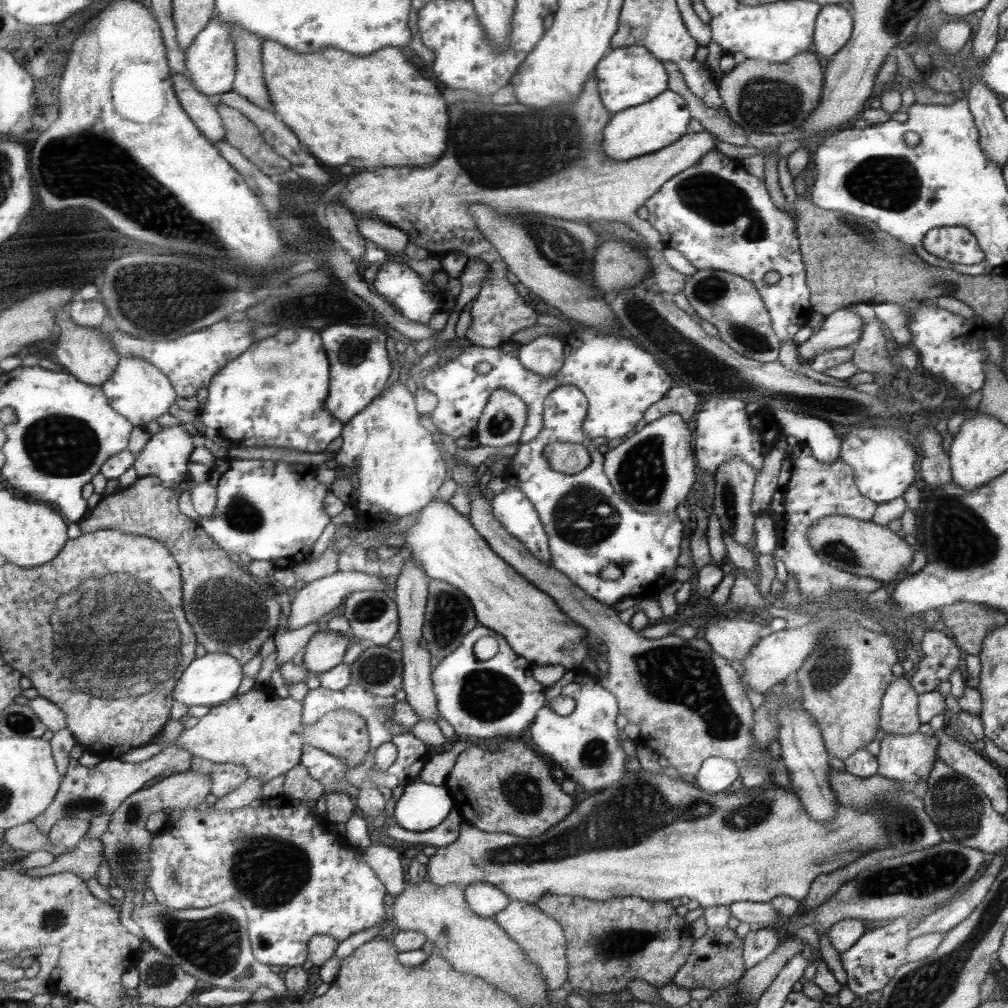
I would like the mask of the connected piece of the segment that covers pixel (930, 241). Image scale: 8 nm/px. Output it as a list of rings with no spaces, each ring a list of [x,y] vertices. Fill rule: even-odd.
[[[962,226],[930,228],[923,235],[922,247],[931,256],[953,264],[971,266],[984,259],[975,237]]]

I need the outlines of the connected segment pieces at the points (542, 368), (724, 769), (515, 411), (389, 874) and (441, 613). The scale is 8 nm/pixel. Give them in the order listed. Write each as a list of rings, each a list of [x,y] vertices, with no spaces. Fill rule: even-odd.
[[[541,335],[519,346],[518,361],[543,378],[552,377],[564,364],[563,340]]]
[[[709,757],[703,760],[691,782],[703,791],[718,793],[731,786],[738,778],[738,771],[734,762],[728,758]]]
[[[495,390],[489,394],[472,437],[480,446],[501,449],[517,443],[526,425],[526,405],[507,390]]]
[[[369,845],[360,851],[364,854],[364,862],[379,876],[391,899],[396,898],[405,885],[399,853],[383,845]]]
[[[429,579],[428,597],[424,608],[424,621],[421,634],[427,642],[427,651],[430,656],[437,656],[439,660],[451,654],[464,640],[468,632],[475,626],[475,616],[467,597],[457,587],[449,583]]]

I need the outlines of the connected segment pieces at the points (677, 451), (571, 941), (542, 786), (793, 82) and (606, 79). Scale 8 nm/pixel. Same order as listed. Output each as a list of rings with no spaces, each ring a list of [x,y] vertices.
[[[668,413],[639,432],[611,444],[603,454],[602,469],[614,494],[633,510],[643,514],[674,512],[685,502],[687,492],[695,484],[696,462],[692,451],[691,432],[677,413]]]
[[[547,894],[535,906],[549,918],[556,919],[563,928],[564,938],[568,940],[568,949],[564,952],[568,955],[567,985],[584,992],[597,994],[624,990],[633,980],[641,980],[655,988],[668,985],[688,960],[687,954],[691,952],[695,942],[689,936],[687,924],[683,924],[683,917],[671,914],[671,906],[667,902],[651,903],[635,895],[589,901],[581,897]]]
[[[512,737],[509,742],[503,742],[499,744],[497,747],[497,751],[495,753],[491,753],[487,750],[482,750],[479,747],[471,746],[463,750],[457,755],[456,761],[452,766],[452,769],[449,771],[447,778],[443,784],[449,791],[449,794],[452,795],[453,806],[457,811],[459,816],[465,816],[466,820],[469,822],[471,826],[477,827],[479,830],[482,831],[489,831],[490,833],[507,833],[517,835],[518,837],[537,837],[541,836],[544,832],[551,829],[553,826],[557,825],[558,822],[564,820],[565,817],[568,816],[569,813],[572,812],[574,809],[573,801],[567,793],[561,792],[561,788],[551,780],[551,776],[549,776],[549,766],[537,756],[537,754],[533,754],[529,748],[525,748],[523,743],[516,740],[516,737]]]
[[[805,52],[780,63],[744,59],[728,73],[722,73],[718,86],[729,119],[747,133],[771,134],[780,143],[819,104],[823,82],[824,73],[815,53]]]
[[[627,46],[619,49],[612,49],[609,54],[601,58],[599,64],[593,70],[599,90],[600,101],[609,112],[619,113],[619,110],[632,109],[634,106],[643,105],[652,98],[659,96],[667,88],[668,76],[660,63],[661,60],[651,55],[644,47]]]

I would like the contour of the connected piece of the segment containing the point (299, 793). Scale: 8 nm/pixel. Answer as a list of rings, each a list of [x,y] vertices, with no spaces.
[[[301,764],[293,766],[284,774],[282,784],[282,795],[287,798],[294,798],[295,801],[303,803],[313,801],[323,796],[324,786],[315,780],[308,772],[308,768]]]

